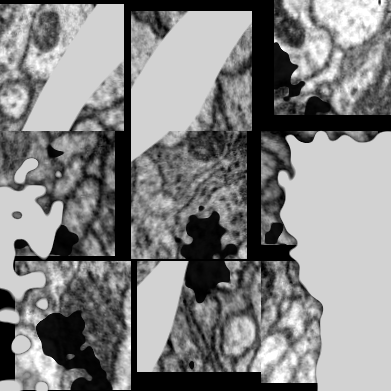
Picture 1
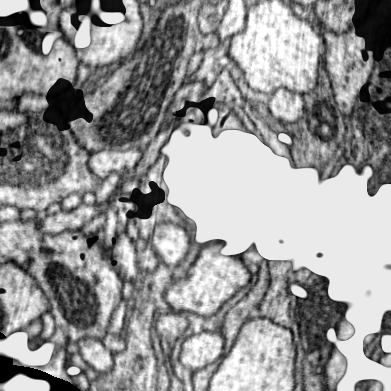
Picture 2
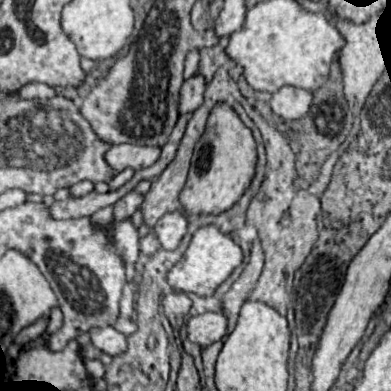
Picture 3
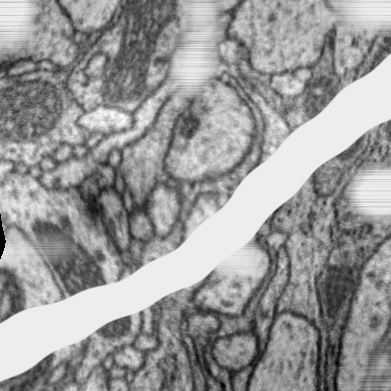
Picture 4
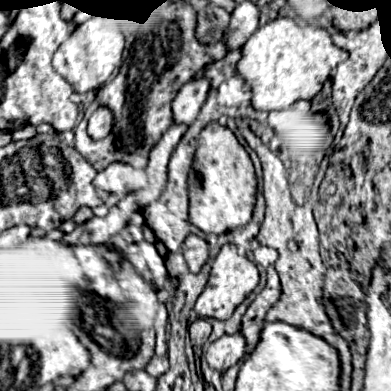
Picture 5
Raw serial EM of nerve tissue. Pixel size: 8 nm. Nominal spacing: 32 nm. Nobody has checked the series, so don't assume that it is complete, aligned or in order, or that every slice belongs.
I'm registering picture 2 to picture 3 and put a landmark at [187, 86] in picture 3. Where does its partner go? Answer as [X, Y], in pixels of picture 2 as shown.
[186, 87]

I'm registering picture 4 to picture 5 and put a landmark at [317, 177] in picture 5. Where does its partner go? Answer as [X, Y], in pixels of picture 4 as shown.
[343, 180]

